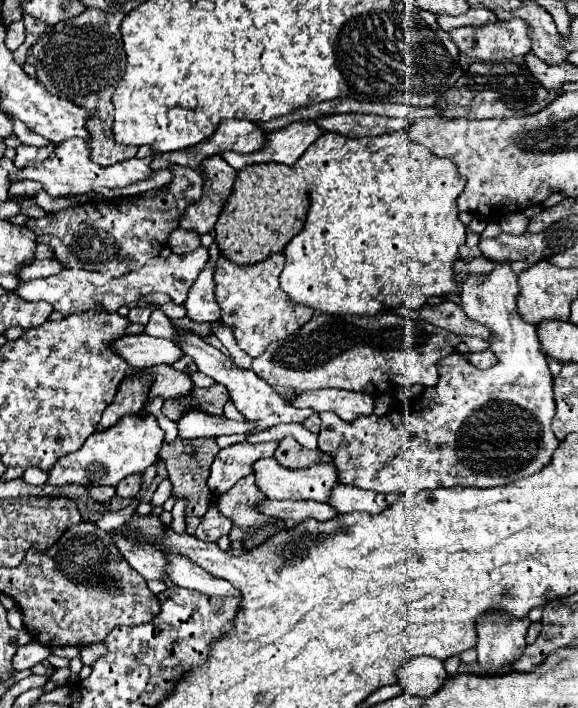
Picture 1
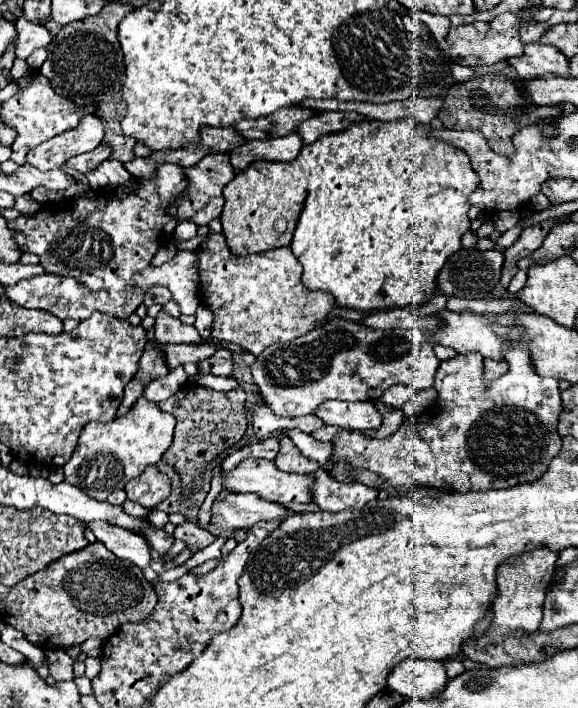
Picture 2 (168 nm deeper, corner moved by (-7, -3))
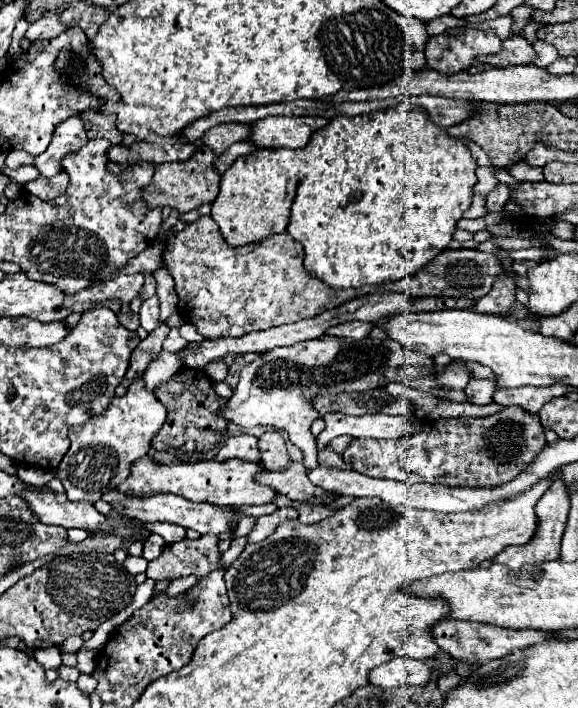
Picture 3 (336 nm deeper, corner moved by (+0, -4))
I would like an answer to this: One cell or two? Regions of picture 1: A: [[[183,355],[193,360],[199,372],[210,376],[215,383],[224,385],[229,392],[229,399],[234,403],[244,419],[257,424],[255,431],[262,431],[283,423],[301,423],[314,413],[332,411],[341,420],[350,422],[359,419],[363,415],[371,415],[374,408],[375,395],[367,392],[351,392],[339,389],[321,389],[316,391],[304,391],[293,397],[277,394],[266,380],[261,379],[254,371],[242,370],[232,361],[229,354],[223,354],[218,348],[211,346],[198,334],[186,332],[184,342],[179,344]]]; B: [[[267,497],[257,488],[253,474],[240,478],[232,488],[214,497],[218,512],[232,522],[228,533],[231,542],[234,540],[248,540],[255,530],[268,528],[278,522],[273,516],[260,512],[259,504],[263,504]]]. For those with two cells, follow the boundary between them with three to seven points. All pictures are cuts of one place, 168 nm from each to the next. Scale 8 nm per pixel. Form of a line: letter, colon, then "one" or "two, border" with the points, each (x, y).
A: two, border (288, 398), (297, 407), (310, 407), (315, 412)
B: one

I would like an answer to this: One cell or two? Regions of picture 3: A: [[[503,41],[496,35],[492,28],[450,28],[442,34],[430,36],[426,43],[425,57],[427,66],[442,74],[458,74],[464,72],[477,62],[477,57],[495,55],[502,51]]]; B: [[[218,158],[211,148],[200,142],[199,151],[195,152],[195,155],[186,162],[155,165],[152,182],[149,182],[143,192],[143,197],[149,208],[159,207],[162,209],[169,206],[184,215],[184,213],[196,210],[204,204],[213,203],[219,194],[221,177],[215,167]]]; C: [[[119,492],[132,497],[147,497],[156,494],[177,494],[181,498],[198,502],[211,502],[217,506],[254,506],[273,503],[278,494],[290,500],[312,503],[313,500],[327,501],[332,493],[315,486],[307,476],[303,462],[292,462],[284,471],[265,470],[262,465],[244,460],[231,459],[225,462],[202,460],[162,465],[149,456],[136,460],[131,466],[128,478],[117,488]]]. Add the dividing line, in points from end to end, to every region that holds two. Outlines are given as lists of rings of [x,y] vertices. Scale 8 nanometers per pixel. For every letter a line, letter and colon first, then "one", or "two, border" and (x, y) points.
A: one
B: one
C: two, border (265, 470), (257, 476), (258, 480), (261, 483), (271, 485), (279, 493)

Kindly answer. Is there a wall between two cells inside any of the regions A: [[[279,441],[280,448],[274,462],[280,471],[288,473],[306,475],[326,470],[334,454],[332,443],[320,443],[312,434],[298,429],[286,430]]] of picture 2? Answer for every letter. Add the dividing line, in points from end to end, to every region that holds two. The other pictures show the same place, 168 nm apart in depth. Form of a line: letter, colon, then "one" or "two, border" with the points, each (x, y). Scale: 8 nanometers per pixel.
A: two, border (279, 437), (287, 435), (300, 452), (306, 458), (313, 459), (320, 468)

